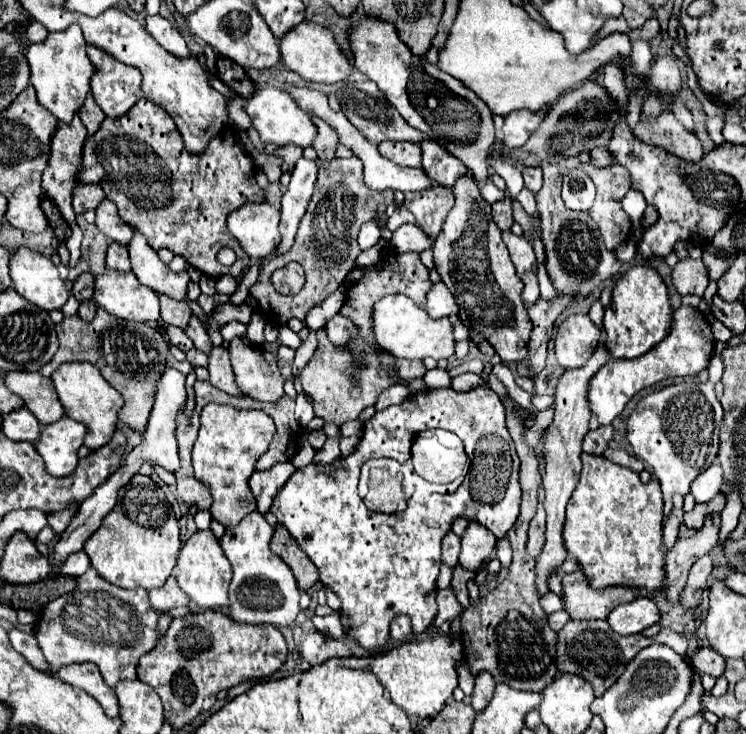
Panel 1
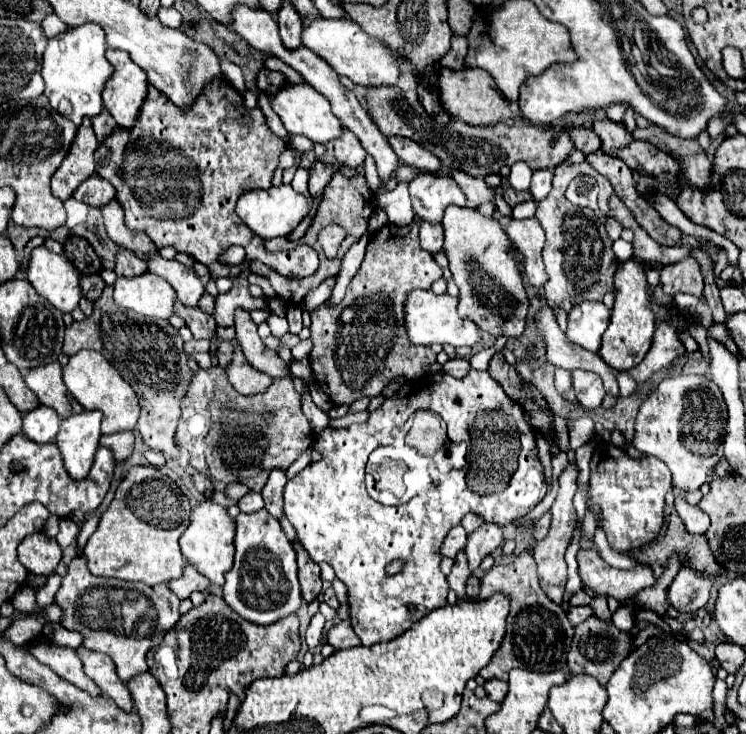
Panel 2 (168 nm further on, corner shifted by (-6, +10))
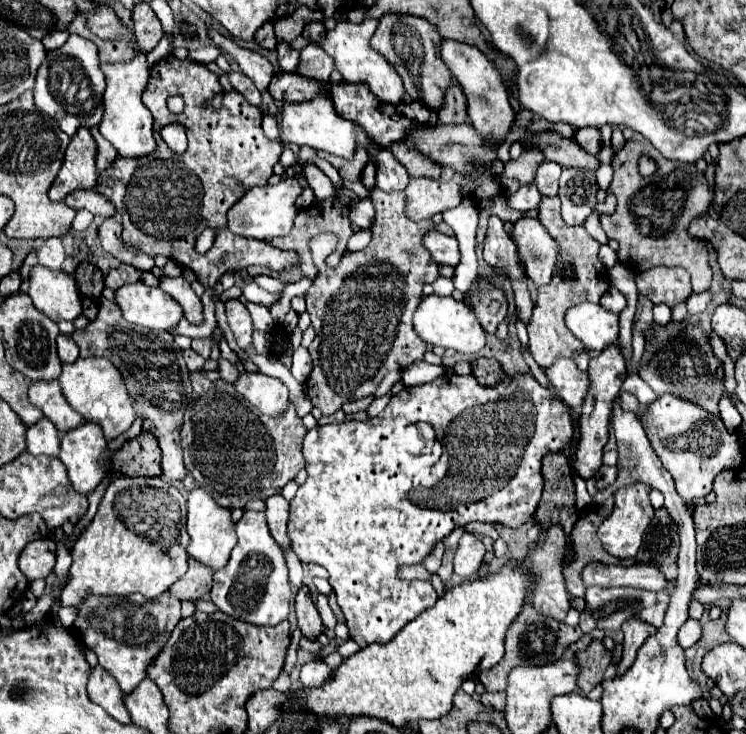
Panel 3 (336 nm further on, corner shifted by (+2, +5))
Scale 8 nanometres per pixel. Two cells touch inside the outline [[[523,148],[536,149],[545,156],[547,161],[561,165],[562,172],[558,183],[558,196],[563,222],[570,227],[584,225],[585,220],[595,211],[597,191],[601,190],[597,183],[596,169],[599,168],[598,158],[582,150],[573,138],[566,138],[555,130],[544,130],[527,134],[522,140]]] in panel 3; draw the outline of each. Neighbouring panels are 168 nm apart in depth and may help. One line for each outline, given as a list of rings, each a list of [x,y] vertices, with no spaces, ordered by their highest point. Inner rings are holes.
[[[555,130],[527,134],[521,141],[523,148],[538,150],[547,161],[553,161],[561,165],[561,168],[575,167],[596,171],[600,166],[596,156],[582,150],[573,138],[566,138]]]
[[[575,167],[562,168],[558,196],[566,225],[583,226],[587,217],[595,211],[597,191],[601,190],[595,172]]]

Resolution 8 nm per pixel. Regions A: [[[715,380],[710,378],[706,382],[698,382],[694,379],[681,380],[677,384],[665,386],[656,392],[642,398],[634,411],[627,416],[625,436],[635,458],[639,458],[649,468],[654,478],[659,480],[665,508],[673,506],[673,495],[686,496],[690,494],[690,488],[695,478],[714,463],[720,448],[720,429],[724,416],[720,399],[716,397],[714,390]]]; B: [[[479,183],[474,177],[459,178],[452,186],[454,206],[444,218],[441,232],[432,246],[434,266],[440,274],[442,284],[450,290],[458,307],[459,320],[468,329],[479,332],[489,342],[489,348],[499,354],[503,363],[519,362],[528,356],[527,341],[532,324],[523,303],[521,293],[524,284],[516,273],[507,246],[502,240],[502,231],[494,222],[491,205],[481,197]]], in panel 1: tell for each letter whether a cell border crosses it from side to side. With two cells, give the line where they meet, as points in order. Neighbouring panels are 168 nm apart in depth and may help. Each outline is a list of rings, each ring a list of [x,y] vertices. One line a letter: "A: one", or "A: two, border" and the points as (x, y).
A: one
B: one

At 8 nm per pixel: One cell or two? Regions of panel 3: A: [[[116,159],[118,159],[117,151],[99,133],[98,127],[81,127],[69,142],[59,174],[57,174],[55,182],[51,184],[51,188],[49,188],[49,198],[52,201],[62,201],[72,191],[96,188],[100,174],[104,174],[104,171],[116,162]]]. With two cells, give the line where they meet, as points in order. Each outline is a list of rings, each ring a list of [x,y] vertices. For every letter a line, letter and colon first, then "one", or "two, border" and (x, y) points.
A: two, border (90, 128), (89, 130), (96, 143), (95, 167), (99, 174)

